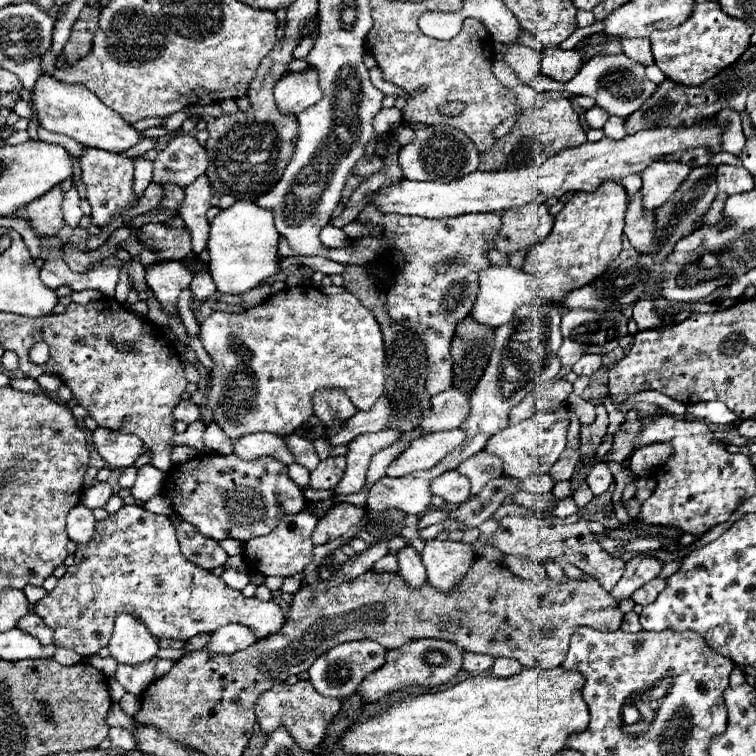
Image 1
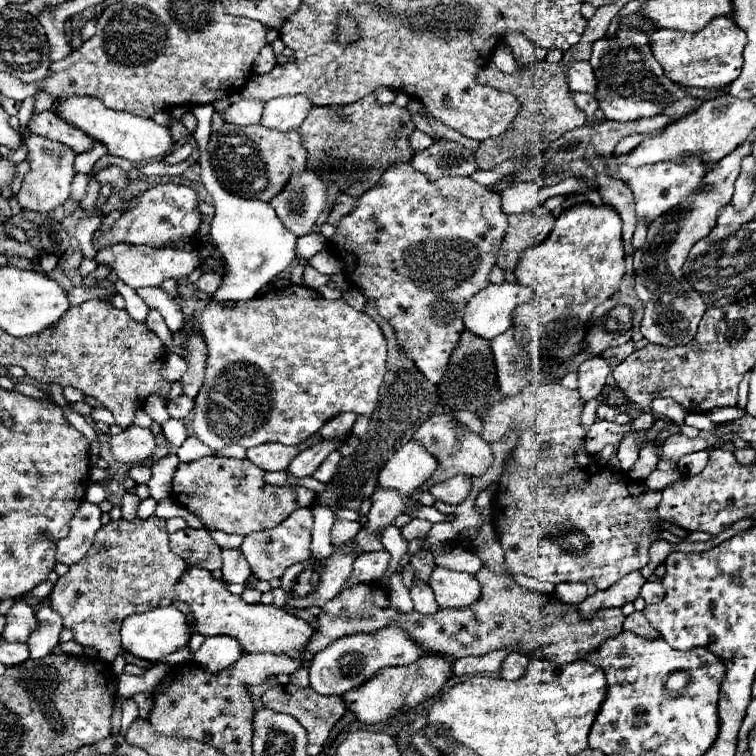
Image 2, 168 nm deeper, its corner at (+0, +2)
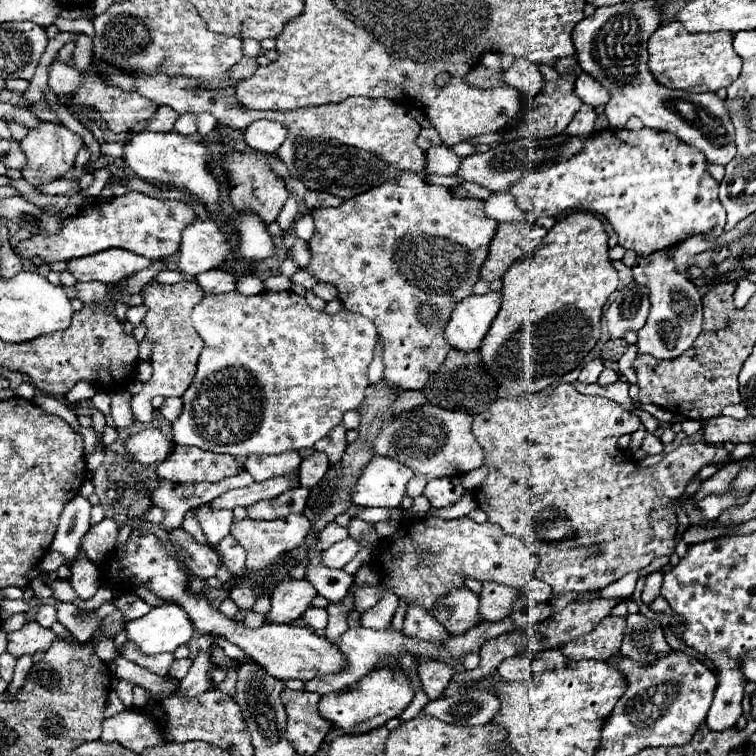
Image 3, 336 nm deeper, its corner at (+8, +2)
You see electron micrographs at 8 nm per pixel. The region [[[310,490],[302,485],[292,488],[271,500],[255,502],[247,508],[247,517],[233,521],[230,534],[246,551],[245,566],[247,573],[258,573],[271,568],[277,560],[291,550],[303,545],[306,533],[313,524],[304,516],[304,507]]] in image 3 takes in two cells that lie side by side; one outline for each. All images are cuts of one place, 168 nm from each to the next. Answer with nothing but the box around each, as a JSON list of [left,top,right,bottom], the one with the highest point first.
[[247,485,310,520],[230,513,313,573]]

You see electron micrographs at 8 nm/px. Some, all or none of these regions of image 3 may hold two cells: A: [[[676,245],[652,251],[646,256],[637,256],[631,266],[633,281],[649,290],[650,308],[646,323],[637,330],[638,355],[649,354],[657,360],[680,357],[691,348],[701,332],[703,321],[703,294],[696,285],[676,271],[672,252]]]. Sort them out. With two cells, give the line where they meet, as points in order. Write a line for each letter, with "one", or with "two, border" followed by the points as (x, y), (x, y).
A: one

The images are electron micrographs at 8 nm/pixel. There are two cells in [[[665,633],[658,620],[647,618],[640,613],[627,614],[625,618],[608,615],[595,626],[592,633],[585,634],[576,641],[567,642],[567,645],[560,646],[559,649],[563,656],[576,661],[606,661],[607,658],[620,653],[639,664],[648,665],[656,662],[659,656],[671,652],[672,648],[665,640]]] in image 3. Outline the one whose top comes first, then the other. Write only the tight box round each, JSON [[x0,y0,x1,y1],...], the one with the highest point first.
[[620,613,671,665],[560,615,625,661]]

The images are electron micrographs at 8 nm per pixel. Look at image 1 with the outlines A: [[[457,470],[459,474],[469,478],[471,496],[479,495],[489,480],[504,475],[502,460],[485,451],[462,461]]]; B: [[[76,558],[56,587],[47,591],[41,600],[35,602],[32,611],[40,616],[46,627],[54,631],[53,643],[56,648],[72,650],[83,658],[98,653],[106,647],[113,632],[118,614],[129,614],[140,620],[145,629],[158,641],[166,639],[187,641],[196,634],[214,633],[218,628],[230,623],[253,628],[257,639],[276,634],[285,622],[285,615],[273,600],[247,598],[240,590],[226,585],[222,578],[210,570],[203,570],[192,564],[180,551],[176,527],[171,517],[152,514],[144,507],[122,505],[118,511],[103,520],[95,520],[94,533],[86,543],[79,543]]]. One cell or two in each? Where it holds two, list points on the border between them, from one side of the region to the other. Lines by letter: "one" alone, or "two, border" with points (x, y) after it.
A: one
B: one

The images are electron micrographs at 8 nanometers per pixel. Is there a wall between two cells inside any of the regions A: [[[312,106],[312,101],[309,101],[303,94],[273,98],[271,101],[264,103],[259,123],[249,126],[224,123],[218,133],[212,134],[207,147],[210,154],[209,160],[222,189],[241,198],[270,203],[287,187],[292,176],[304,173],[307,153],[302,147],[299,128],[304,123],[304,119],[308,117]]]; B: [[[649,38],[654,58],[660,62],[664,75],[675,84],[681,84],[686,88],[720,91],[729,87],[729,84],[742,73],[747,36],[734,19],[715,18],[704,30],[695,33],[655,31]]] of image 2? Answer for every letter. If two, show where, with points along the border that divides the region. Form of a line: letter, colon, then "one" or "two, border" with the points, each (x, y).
A: two, border (259, 123), (266, 128), (275, 129), (279, 132), (298, 129)
B: one

